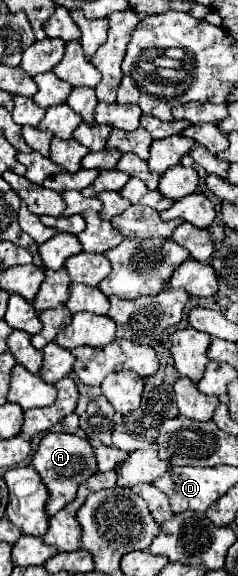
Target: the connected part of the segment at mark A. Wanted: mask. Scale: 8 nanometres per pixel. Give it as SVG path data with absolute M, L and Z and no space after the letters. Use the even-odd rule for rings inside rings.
M47 433L41 443L39 449L33 455L31 465L37 469L37 473L41 475L43 483L47 485L51 497L47 503L47 515L55 515L59 513L65 505L69 505L75 499L77 487L81 483L85 483L91 475L97 473L97 463L95 463L95 451L91 447L91 443L83 437L77 435L69 435L69 433Z

